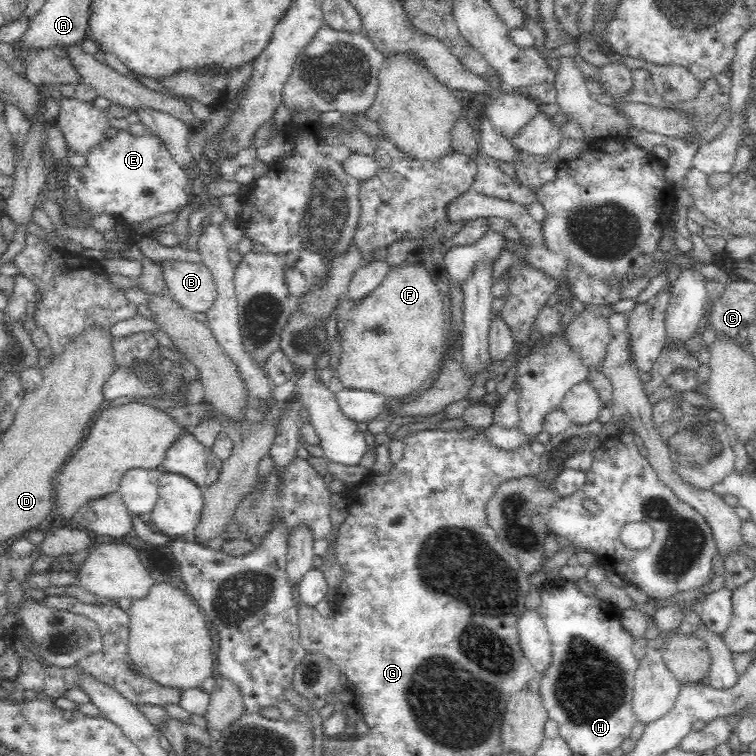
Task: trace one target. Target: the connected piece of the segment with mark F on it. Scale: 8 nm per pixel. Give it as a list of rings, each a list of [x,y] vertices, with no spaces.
[[[408,265],[390,271],[374,293],[346,312],[345,339],[336,372],[344,389],[378,394],[388,403],[420,388],[439,364],[445,341],[447,326],[441,296],[432,273]]]

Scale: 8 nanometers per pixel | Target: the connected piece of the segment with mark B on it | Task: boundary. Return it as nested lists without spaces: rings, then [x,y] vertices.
[[[175,261],[162,267],[166,287],[190,313],[215,306],[219,290],[212,271],[203,263]]]

